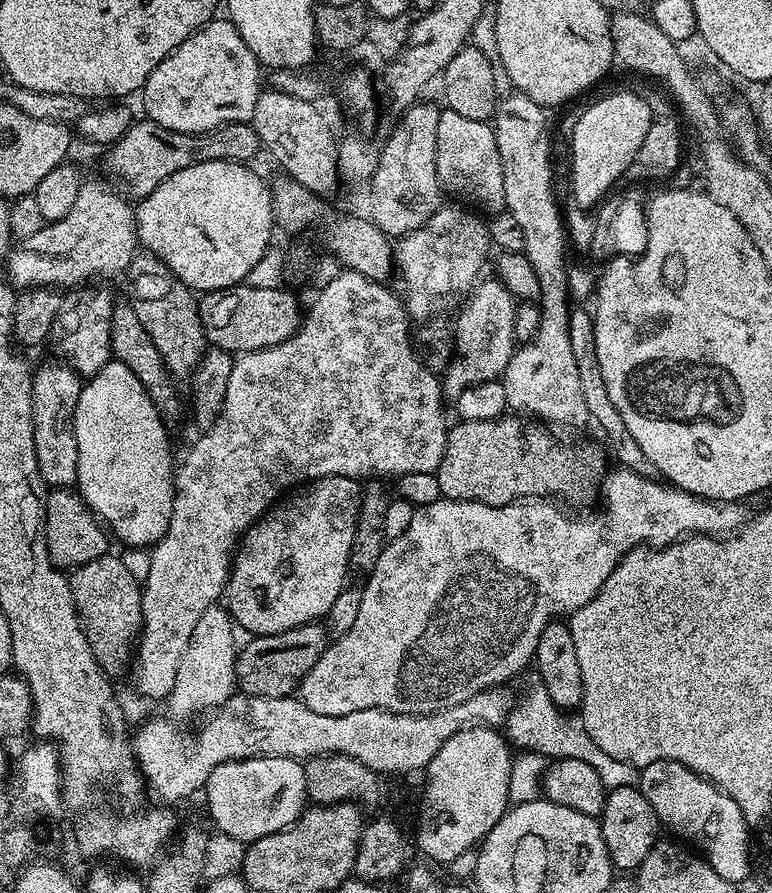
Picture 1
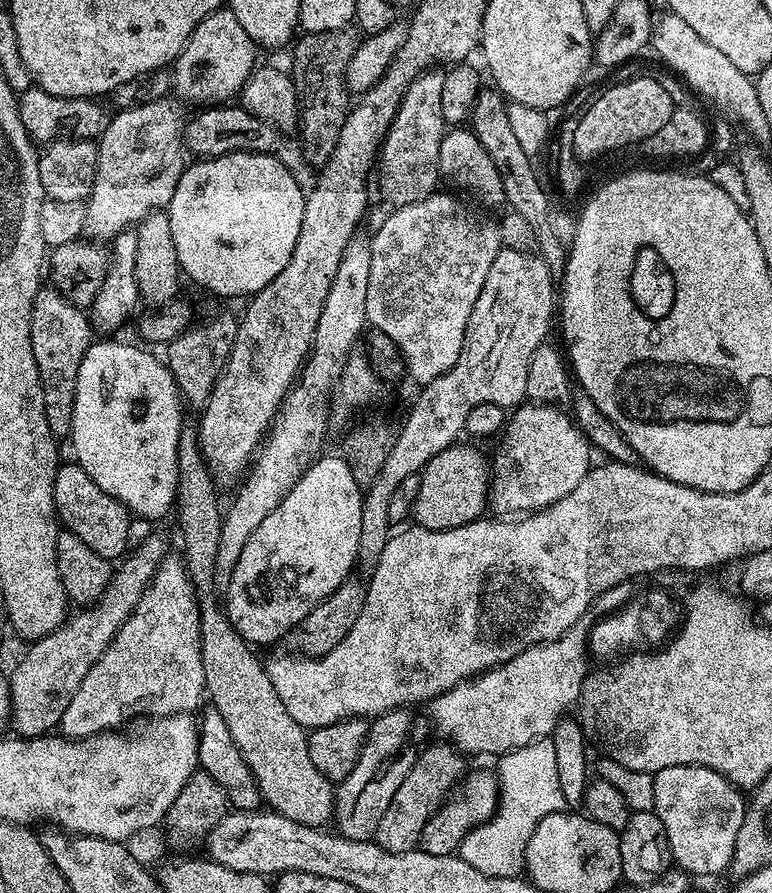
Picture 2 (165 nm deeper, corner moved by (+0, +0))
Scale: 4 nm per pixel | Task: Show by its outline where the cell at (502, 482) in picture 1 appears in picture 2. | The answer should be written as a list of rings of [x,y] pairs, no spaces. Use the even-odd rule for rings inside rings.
[[[465,442],[442,450],[419,473],[420,489],[414,505],[415,523],[422,528],[453,528],[481,519],[490,496],[490,464]]]

